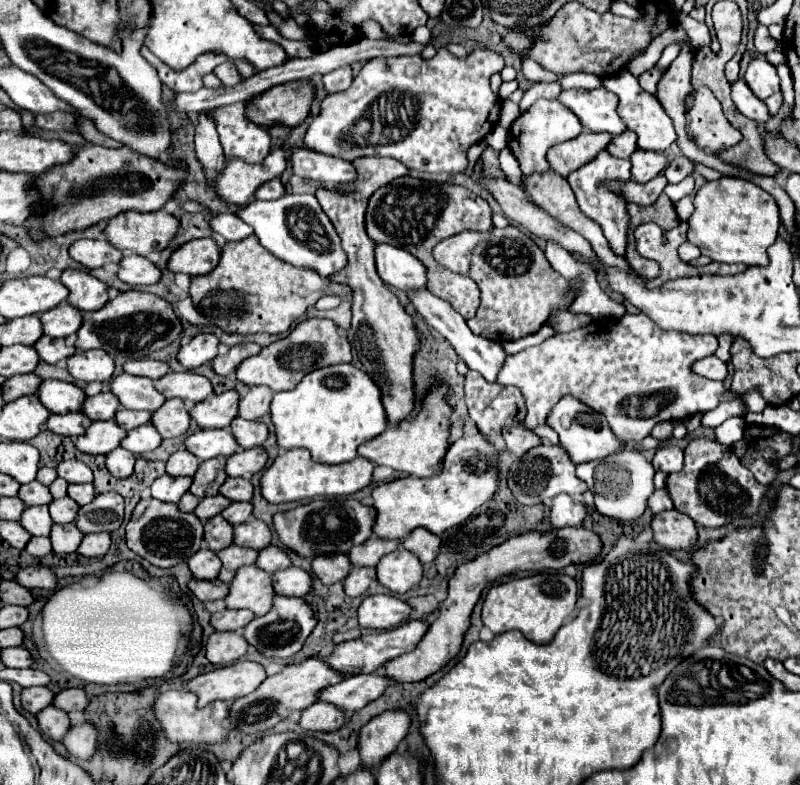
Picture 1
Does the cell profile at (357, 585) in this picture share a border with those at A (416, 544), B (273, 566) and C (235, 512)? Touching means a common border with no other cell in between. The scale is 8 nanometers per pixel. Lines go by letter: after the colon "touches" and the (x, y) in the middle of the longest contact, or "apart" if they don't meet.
A: apart
B: apart
C: apart

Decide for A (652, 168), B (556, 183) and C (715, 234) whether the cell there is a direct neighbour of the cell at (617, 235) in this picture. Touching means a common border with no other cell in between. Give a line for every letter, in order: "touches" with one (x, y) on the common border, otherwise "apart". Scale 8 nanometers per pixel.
A: touches (630, 168)
B: touches (592, 219)
C: apart

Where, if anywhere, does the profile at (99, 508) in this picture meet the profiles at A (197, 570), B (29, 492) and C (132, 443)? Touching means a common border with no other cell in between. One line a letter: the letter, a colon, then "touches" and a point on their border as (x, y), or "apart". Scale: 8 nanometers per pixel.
A: apart
B: apart
C: apart

